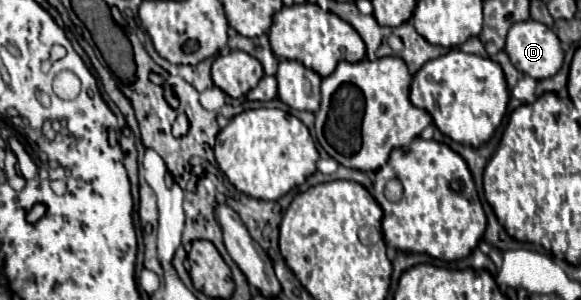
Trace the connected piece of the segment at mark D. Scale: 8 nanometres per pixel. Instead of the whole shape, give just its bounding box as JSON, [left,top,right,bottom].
[504,19,564,81]

